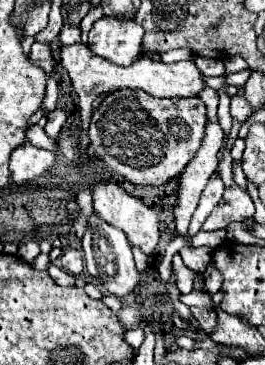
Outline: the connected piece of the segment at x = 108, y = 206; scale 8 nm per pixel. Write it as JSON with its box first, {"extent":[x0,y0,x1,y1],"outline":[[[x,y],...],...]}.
{"extent":[93,184,159,258],"outline":[[[99,184],[99,186],[95,186],[93,188],[93,204],[95,204],[95,214],[99,218],[103,218],[107,224],[113,224],[115,228],[123,230],[133,248],[139,248],[149,258],[155,254],[157,242],[159,242],[159,218],[157,218],[155,210],[151,210],[141,200],[129,196],[123,188],[117,188],[115,184],[107,184],[107,186]]]}

